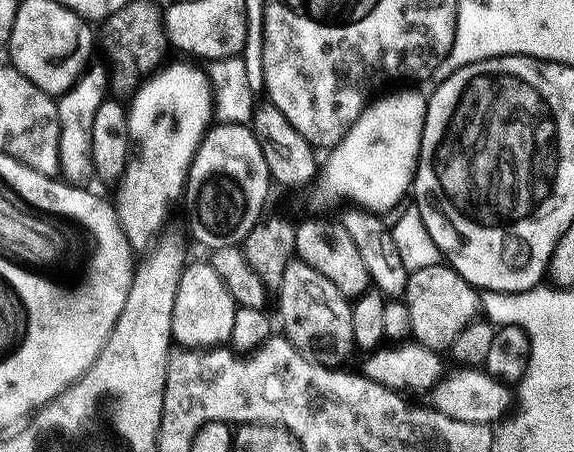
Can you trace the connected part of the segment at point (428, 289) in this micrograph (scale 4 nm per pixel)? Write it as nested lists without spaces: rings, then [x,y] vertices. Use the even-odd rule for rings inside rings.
[[[447,263],[413,269],[408,275],[408,290],[402,298],[410,311],[410,327],[415,344],[437,351],[447,350],[460,332],[473,324],[481,312],[480,293]]]

